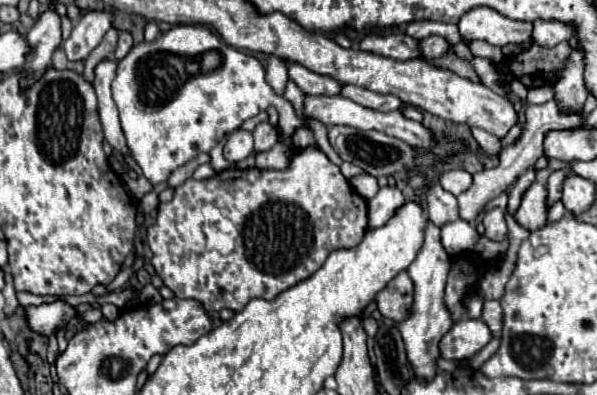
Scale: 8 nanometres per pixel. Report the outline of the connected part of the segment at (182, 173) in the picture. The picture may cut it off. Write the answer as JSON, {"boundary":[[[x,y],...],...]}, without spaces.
{"boundary":[[[207,153],[199,155],[197,159],[189,161],[189,163],[187,163],[187,165],[183,165],[183,167],[177,167],[177,171],[173,171],[173,175],[169,177],[169,187],[171,187],[171,189],[177,189],[181,183],[185,183],[185,181],[193,175],[195,167],[197,167],[197,165],[201,165],[201,163],[209,163],[209,155],[207,155]]]}

